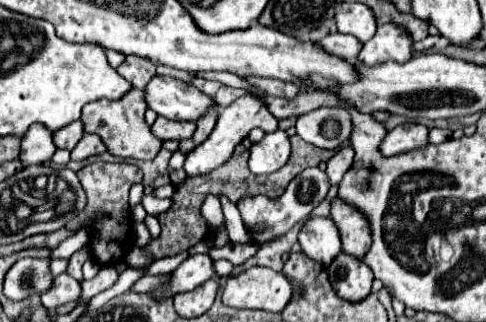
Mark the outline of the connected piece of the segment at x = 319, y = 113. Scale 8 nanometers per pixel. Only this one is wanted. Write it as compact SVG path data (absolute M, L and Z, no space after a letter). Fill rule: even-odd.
M321 108L321 110L307 112L307 114L299 116L295 128L297 128L297 134L303 140L307 140L309 144L315 144L319 148L335 148L337 144L341 144L343 140L349 138L351 120L349 120L349 114L339 110L339 108ZM329 118L339 122L339 134L335 138L327 138L323 132L317 130L317 126L321 126Z

